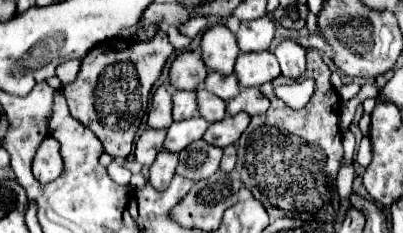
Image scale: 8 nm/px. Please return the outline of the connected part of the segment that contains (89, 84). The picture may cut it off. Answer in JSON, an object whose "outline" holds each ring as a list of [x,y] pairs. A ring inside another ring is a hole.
{"outline":[[[158,32],[148,44],[110,38],[86,54],[76,80],[64,88],[70,114],[96,134],[104,152],[112,158],[126,158],[130,154],[136,130],[148,112],[152,84],[158,80],[172,52],[174,48],[166,32]]]}

